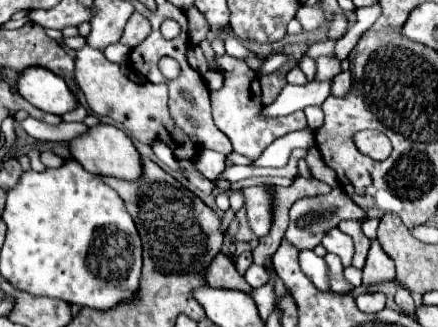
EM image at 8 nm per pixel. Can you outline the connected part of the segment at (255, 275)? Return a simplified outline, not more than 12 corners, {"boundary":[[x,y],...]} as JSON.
{"boundary":[[255,263],[247,269],[245,279],[251,287],[269,281],[263,265]]}

